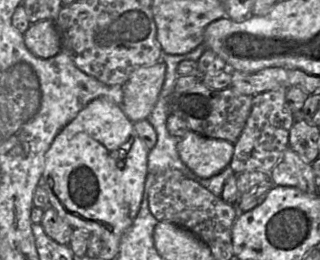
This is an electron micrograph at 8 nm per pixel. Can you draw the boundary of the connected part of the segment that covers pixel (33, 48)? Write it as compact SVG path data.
M54 20L31 23L24 33L24 43L32 54L43 59L51 58L62 50Z

